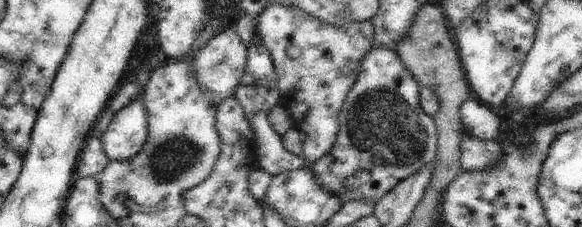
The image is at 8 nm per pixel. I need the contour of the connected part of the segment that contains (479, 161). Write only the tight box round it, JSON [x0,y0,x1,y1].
[460,137,503,171]

